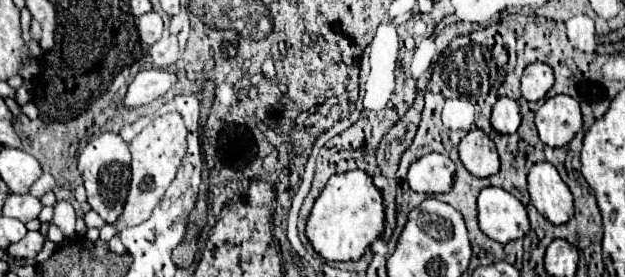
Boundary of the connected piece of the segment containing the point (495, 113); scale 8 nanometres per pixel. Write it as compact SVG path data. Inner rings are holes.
M500 97L492 109L492 127L498 133L516 133L522 123L520 107L510 97Z

